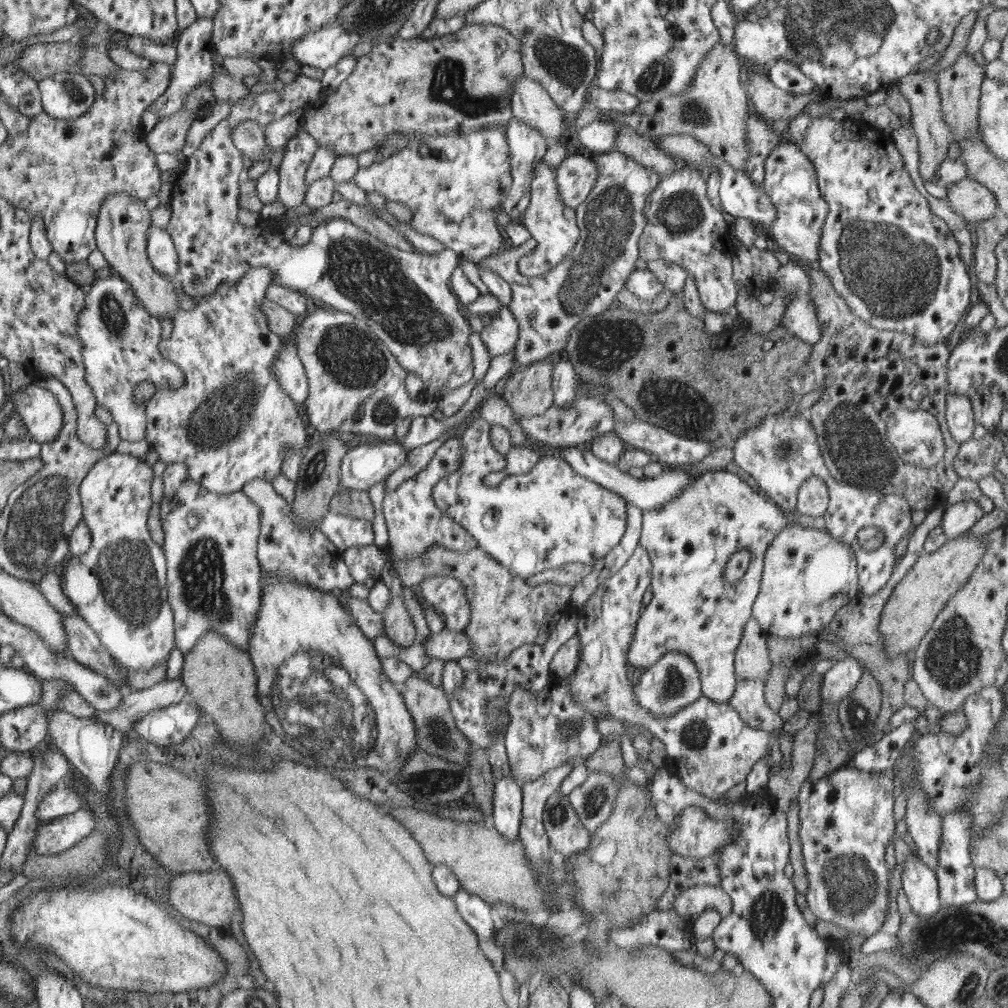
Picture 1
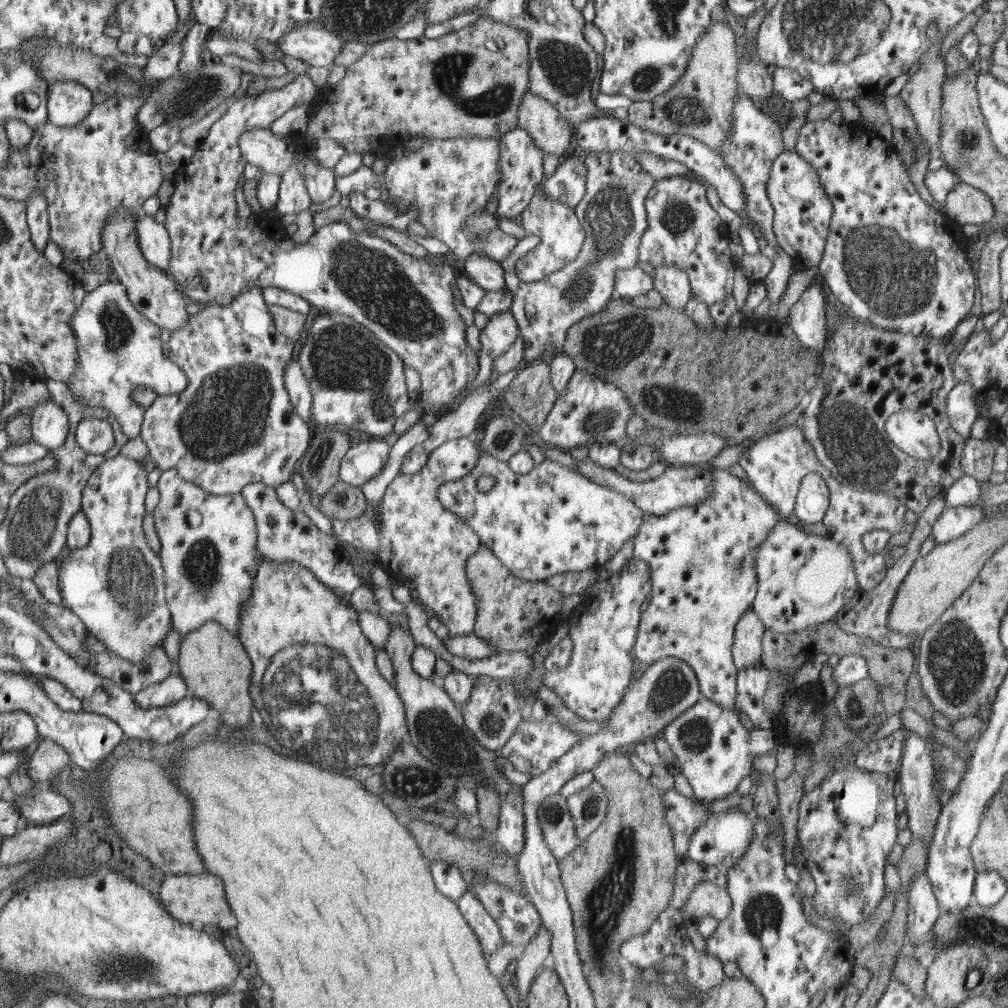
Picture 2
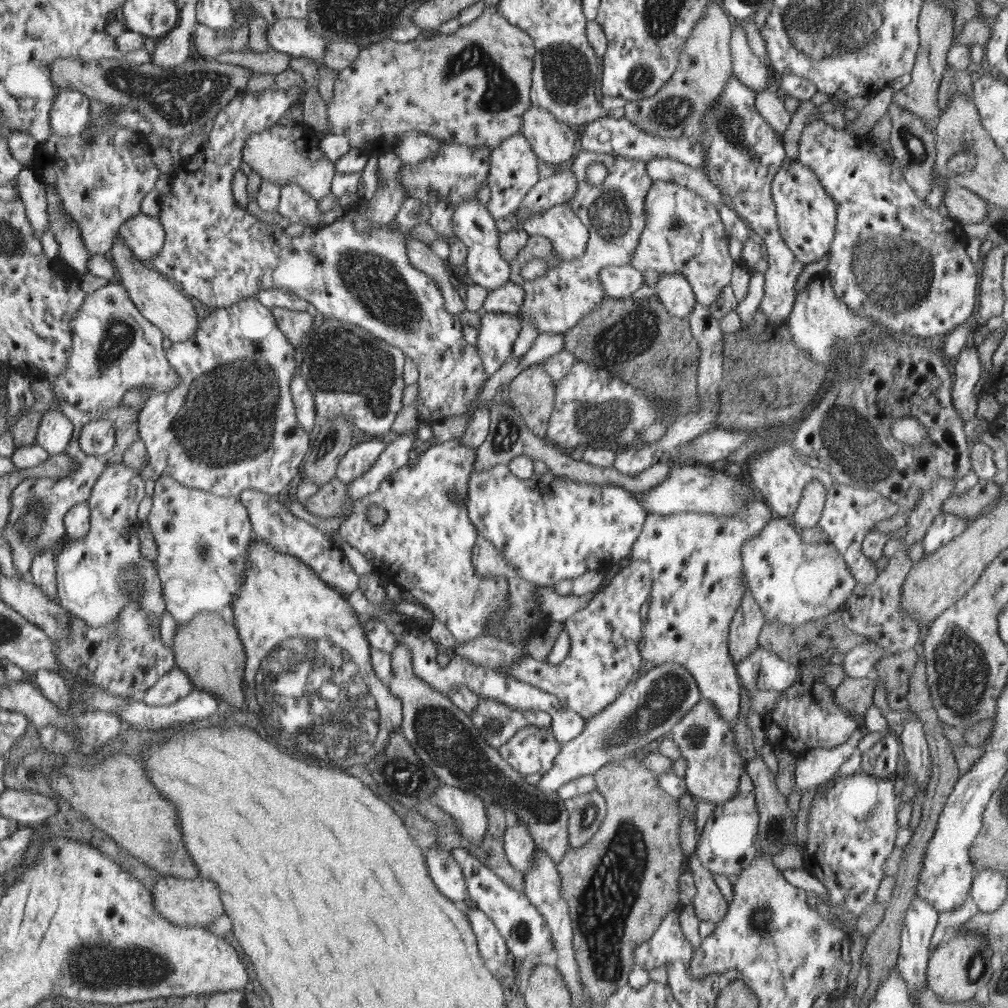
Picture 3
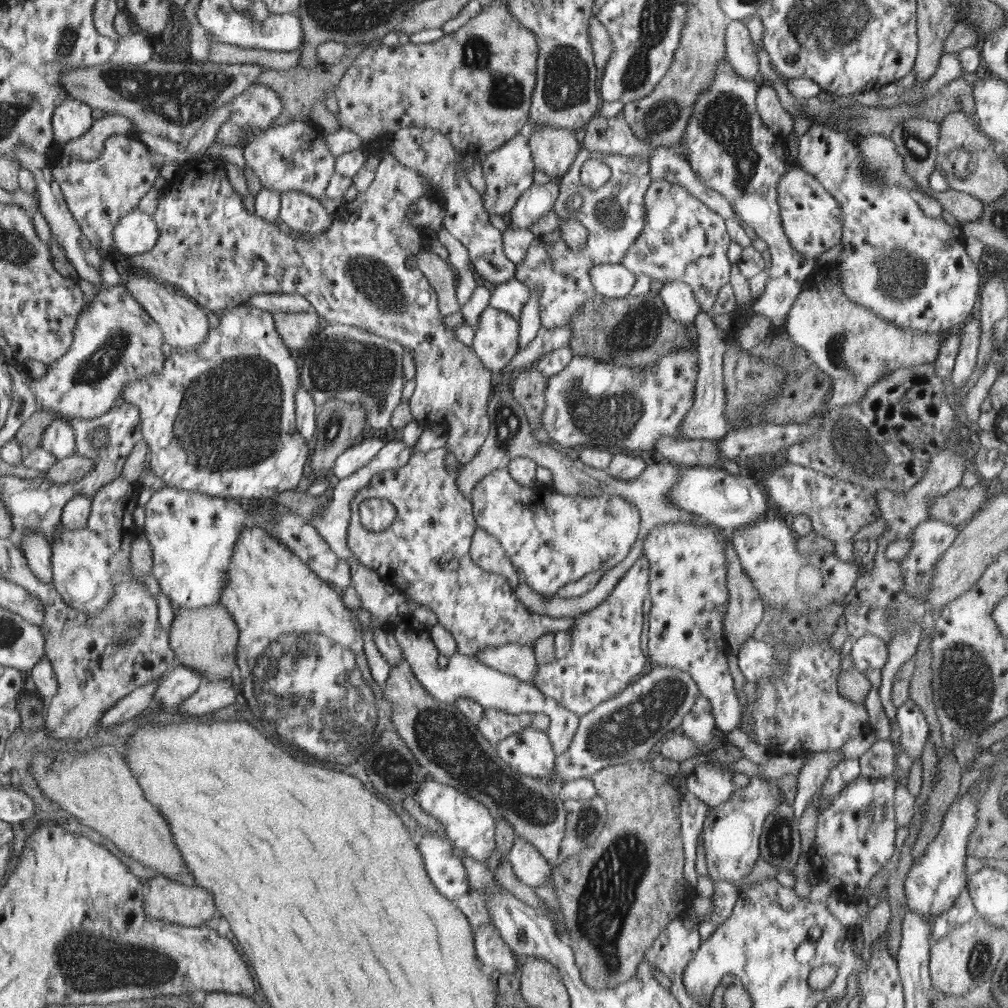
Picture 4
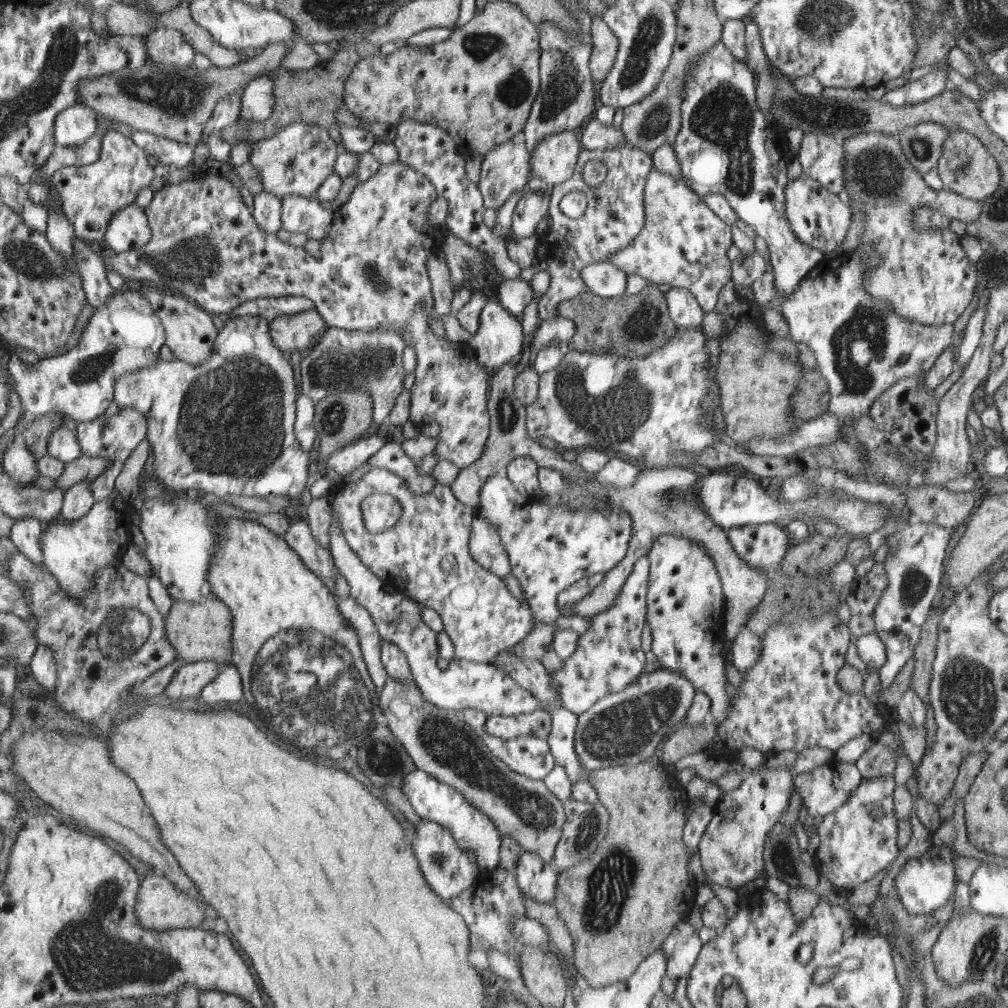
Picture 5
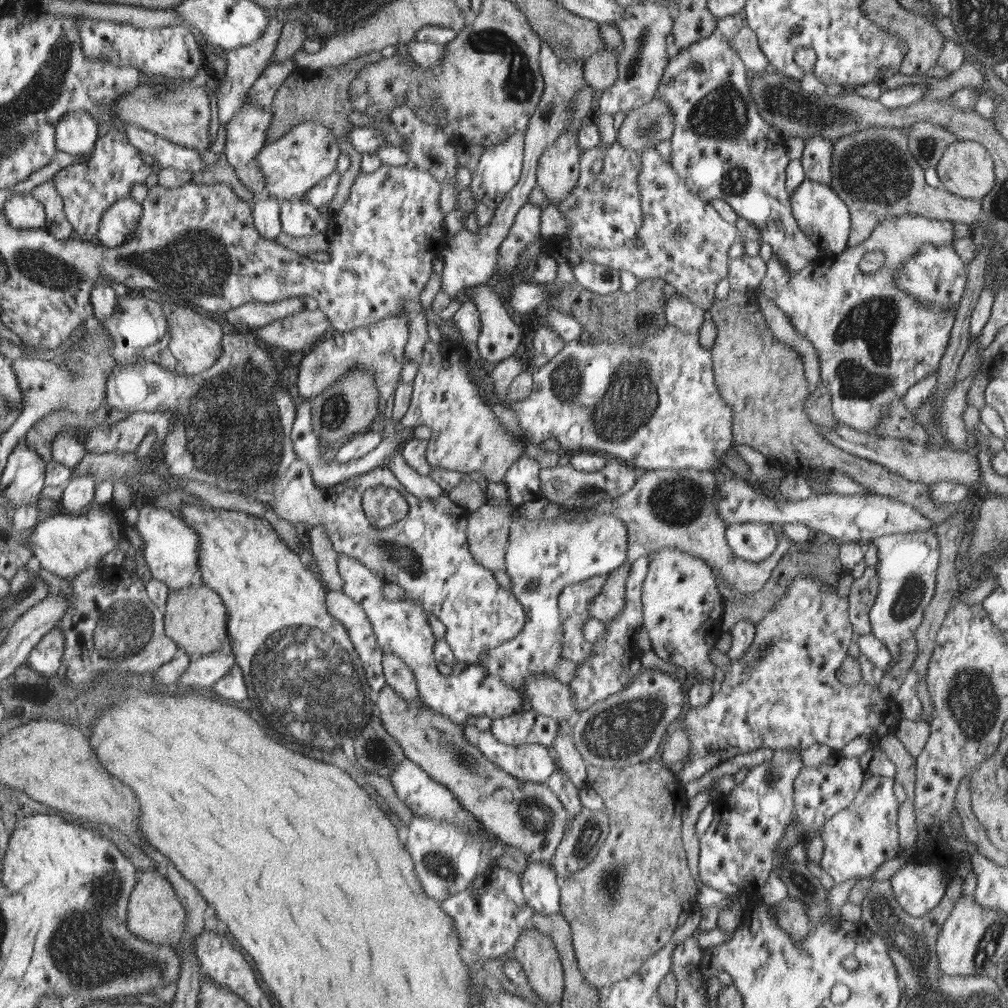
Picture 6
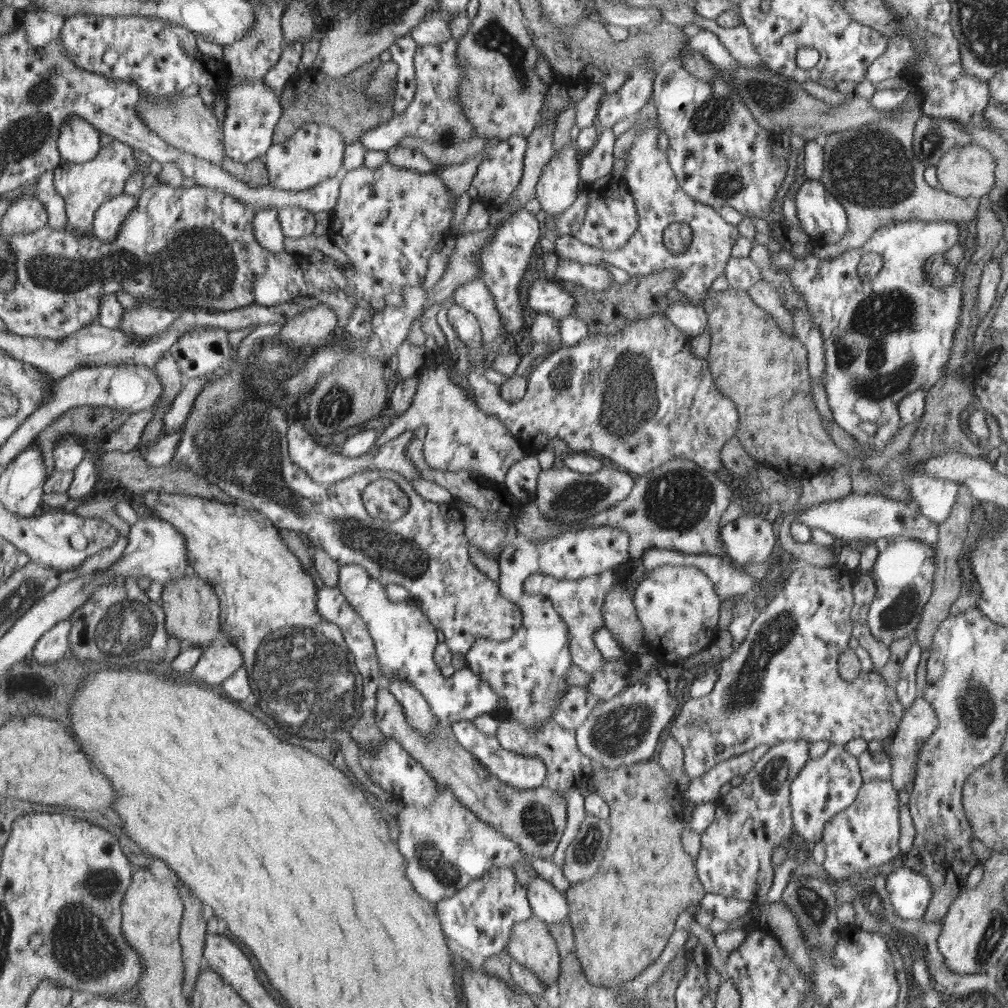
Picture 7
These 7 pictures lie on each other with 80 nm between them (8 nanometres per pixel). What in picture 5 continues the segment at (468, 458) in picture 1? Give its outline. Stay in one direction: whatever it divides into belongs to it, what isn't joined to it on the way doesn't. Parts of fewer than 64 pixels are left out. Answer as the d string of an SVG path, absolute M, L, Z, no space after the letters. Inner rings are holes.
M505 470L498 472L487 478L482 486L479 506L476 508L476 515L483 516L490 521L492 526L497 527L501 535L505 551L509 555L511 574L515 576L526 597L525 604L534 612L537 618L537 625L534 626L533 633L524 642L509 648L513 654L517 654L522 659L542 661L542 655L548 650L548 645L553 643L555 630L554 625L560 614L560 607L557 605L558 594L569 588L581 578L589 577L598 573L607 573L616 568L629 550L629 542L632 538L634 526L632 515L625 510L614 508L610 504L606 506L604 512L600 508L586 510L584 508L566 509L566 507L550 507L545 504L538 504L537 499L530 499L528 495L521 494L510 482Z

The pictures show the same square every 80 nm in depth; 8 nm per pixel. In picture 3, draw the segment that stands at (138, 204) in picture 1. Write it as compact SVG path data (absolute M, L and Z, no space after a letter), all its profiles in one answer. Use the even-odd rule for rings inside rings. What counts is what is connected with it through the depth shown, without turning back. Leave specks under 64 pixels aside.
M119 232L110 252L113 255L110 260L113 262L118 276L121 276L120 281L128 291L129 297L137 305L138 310L150 322L165 331L166 338L170 342L186 342L193 338L197 330L201 328L200 318L198 318L198 314L194 310L194 304L182 294L180 287L176 288L172 280L164 280L164 276L158 272L148 270L142 264L142 260L138 259L137 256L134 256L134 252L130 251L128 243L119 236Z

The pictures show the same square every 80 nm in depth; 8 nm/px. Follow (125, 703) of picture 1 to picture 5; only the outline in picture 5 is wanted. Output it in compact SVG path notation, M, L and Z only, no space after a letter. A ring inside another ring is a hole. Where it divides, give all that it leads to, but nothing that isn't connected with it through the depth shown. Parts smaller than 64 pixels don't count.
M185 662L174 673L172 681L165 688L168 698L196 697L199 692L210 682L213 682L223 669L216 662Z

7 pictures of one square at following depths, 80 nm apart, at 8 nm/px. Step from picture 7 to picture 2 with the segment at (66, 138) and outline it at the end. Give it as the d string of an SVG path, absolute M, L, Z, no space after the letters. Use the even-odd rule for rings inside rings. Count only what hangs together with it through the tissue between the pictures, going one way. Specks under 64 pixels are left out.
M73 80L49 83L47 100L50 123L58 127L76 127L92 108L92 91Z

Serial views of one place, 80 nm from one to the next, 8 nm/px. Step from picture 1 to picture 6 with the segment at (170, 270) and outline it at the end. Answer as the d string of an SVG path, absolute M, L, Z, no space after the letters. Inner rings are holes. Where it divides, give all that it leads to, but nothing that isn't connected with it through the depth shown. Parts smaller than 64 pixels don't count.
M131 197L114 202L101 216L98 238L107 247L119 247L131 237L138 221L141 220L142 206Z

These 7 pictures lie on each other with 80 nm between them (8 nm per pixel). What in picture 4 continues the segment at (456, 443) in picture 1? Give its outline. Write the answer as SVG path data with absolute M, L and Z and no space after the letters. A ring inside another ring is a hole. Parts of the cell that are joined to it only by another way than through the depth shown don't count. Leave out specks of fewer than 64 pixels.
M442 446L430 450L428 452L413 453L408 461L406 466L403 466L399 469L388 469L384 472L379 472L375 474L366 486L363 486L357 495L354 495L354 498L350 503L350 510L352 511L351 517L348 523L348 545L350 550L359 558L362 564L370 567L373 571L377 571L380 577L385 580L388 584L391 585L392 590L397 592L407 592L410 595L410 599L418 605L428 606L430 610L436 614L438 617L438 623L444 627L444 629L450 632L452 638L457 645L457 652L463 654L464 656L476 658L477 652L479 650L486 649L486 647L500 647L505 646L510 643L517 643L520 645L533 644L534 641L537 641L542 635L546 635L552 631L552 633L570 631L574 627L574 618L567 619L563 618L558 620L558 618L552 618L544 614L540 615L537 612L531 611L526 608L524 604L521 603L521 600L517 598L516 593L512 584L509 582L504 575L497 573L491 573L490 571L483 570L470 558L469 550L472 548L473 532L477 529L477 523L474 520L473 514L473 503L470 498L466 498L465 494L461 492L460 486L457 486L457 476L459 470L465 465L463 462L457 460L456 469L454 471L448 471L444 468L444 456L446 456L447 446ZM369 498L383 498L389 500L396 508L397 515L394 519L394 522L386 529L382 531L370 531L367 528L362 526L360 517L359 517L359 506Z

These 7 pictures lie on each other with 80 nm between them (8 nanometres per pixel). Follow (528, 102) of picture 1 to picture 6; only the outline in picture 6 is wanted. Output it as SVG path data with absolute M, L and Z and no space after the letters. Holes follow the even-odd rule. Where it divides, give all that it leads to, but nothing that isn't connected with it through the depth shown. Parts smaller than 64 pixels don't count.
M572 128L562 133L538 161L537 184L546 195L545 205L569 198L580 178L581 154Z

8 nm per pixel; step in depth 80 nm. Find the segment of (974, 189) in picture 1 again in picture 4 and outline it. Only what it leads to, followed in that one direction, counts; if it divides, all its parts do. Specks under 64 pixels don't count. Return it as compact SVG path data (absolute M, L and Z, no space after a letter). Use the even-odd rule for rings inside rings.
M930 189L928 193L920 192L934 197L941 204L942 208L950 212L961 224L969 224L978 220L985 209L985 204L980 200L961 191L948 189L946 192L940 193Z

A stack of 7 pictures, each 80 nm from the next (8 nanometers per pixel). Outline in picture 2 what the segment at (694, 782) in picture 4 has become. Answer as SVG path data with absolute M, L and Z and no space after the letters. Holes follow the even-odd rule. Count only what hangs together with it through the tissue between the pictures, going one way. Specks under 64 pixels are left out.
M701 696L698 699L698 702L694 704L694 706L691 706L688 710L686 710L686 712L683 712L678 718L675 718L666 728L662 728L662 731L660 731L660 734L658 736L659 738L662 738L665 742L668 742L670 750L674 751L675 757L678 758L678 760L681 762L681 773L684 774L684 776L688 779L688 782L690 783L695 796L706 802L724 798L728 796L728 794L736 791L736 788L738 788L738 784L740 784L742 778L745 776L749 776L749 774L751 773L751 770L753 768L751 756L752 758L755 758L758 756L762 756L763 754L768 754L768 752L770 750L773 750L780 741L777 737L776 732L774 732L773 730L754 729L749 732L748 728L742 725L742 722L738 718L737 713L738 712L734 709L724 708L723 706L716 704L715 702L712 702L710 699Z

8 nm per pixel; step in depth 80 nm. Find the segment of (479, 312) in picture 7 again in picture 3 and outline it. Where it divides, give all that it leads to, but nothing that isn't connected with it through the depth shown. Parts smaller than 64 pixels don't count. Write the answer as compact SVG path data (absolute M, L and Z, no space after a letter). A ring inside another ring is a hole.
M481 311L477 343L482 367L486 374L494 374L511 356L513 344L521 331L518 316L508 313Z

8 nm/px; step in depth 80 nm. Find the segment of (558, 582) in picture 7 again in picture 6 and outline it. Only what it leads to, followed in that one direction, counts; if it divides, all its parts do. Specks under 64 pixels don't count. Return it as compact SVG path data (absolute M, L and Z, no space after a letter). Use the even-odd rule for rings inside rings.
M596 575L561 590L557 599L563 630L561 658L578 664L590 657L592 644L584 638L582 627L591 618L588 606L601 594L607 579L607 575Z

